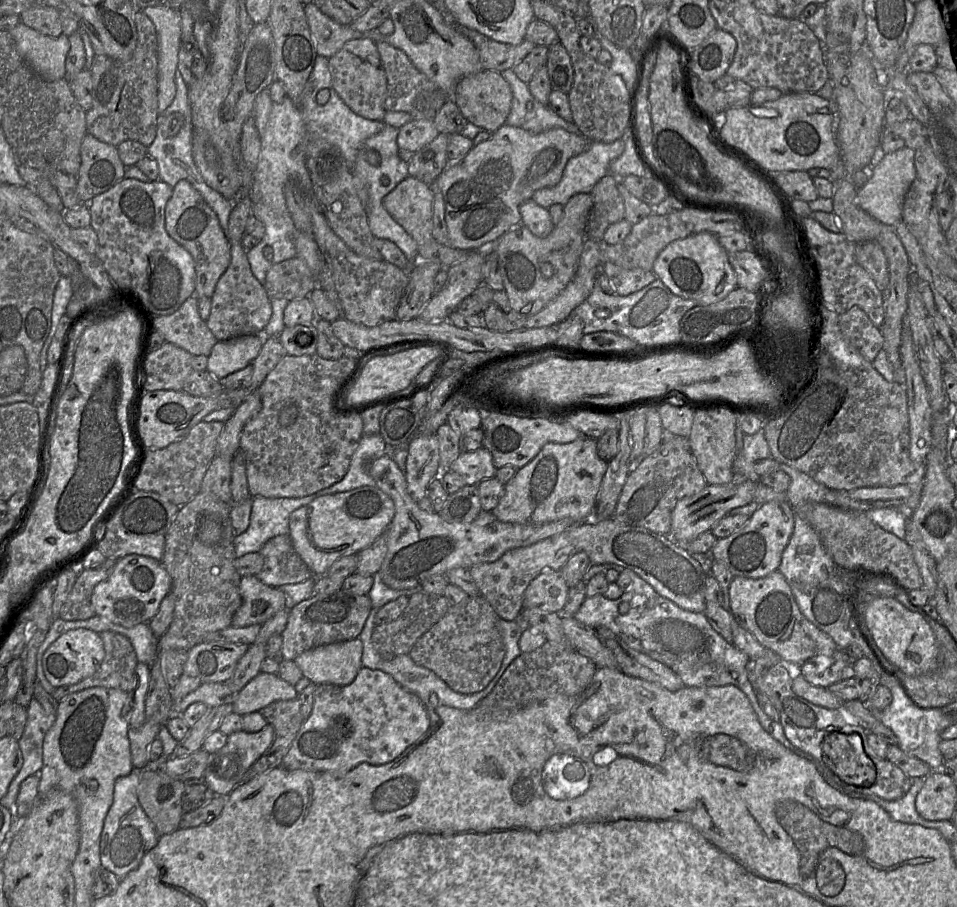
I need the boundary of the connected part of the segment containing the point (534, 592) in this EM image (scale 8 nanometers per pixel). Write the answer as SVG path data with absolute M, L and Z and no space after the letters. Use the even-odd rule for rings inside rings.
M546 570L533 579L524 593L523 608L562 613L569 587L560 570Z

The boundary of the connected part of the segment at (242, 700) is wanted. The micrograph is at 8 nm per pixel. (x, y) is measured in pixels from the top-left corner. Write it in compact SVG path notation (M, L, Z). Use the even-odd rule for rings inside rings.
M260 672L237 693L233 712L240 715L259 712L273 702L296 699L297 696L295 687L278 675Z

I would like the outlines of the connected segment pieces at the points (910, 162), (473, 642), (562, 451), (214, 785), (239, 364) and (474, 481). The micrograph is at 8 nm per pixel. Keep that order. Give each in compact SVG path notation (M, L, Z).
M908 147L901 148L892 153L880 154L876 159L875 165L869 168L868 181L858 189L856 196L856 203L858 206L882 224L894 227L900 220L902 220L904 200L916 177L914 157L915 150Z
M469 596L464 602L450 606L447 613L416 641L408 655L417 665L433 671L453 691L460 694L480 692L495 677L506 653L498 622L499 616L483 596Z
M581 436L570 443L547 443L533 460L516 471L491 513L502 522L518 524L558 520L580 524L591 520L606 469L607 462L599 457L593 438Z
M268 723L258 732L246 732L244 730L234 732L228 736L224 747L214 753L210 753L209 763L203 778L216 796L228 796L236 786L244 781L244 776L249 768L271 746L275 738L275 730Z
M243 335L217 341L207 356L206 370L217 380L243 369L257 357L266 337Z
M485 448L462 451L451 464L449 471L460 475L466 485L478 485L481 481L495 477L497 468L492 454Z

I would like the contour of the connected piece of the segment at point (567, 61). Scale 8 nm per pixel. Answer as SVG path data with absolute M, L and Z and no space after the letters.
M560 41L548 47L546 63L552 89L568 94L574 82L570 55Z

